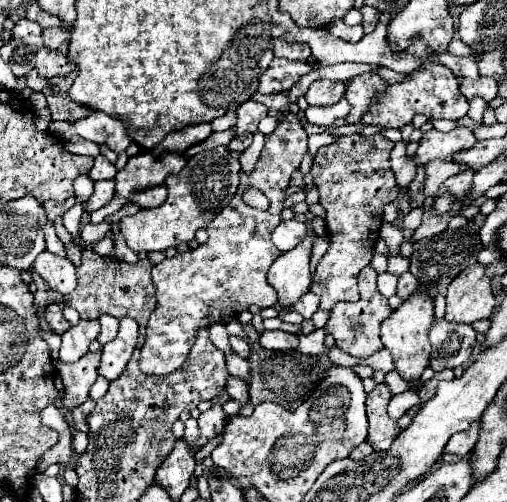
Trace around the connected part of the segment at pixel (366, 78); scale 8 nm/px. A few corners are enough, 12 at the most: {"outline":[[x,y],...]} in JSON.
{"outline":[[360,74],[348,82],[350,114],[346,124],[362,120],[376,92],[384,92],[380,74]]}

